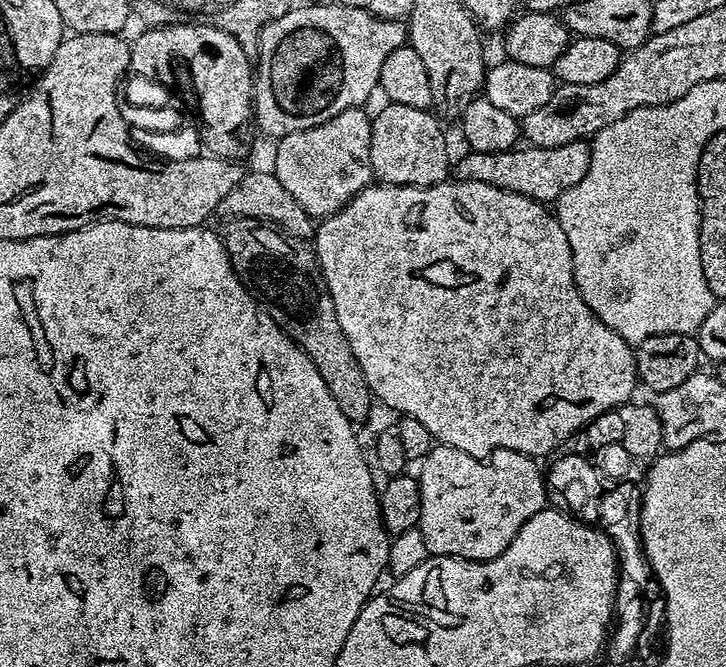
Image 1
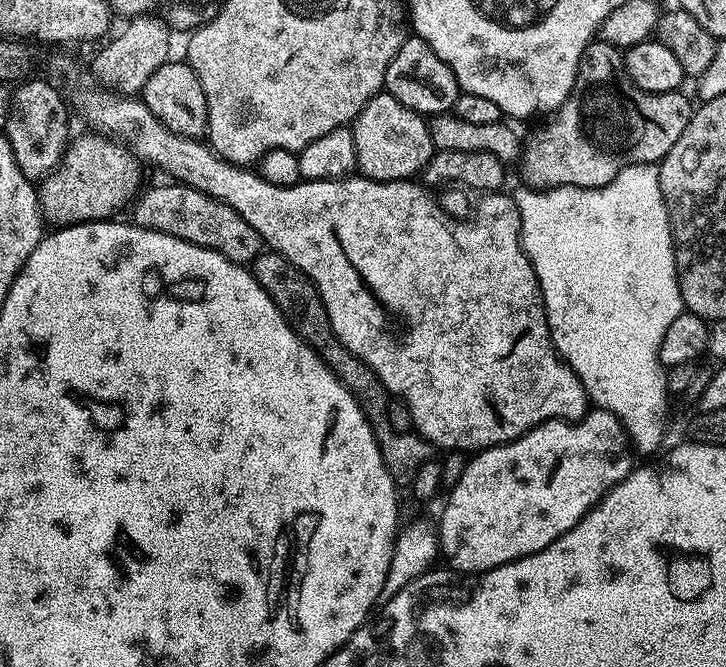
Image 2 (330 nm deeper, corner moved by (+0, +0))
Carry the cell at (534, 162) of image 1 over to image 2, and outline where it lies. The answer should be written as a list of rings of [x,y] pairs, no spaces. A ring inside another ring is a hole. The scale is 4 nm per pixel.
[[[597,38],[586,46],[578,62],[578,95],[573,94],[562,107],[551,113],[550,119],[522,144],[518,161],[520,176],[529,188],[605,188],[617,174],[631,164],[659,165],[664,155],[678,142],[686,122],[694,111],[683,91],[644,92],[629,78],[624,68],[624,52],[610,42]]]

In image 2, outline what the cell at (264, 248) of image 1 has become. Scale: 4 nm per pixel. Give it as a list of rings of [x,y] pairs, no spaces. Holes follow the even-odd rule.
[[[271,250],[261,251],[260,255],[252,261],[250,271],[256,280],[270,294],[274,306],[286,317],[288,324],[302,339],[316,351],[322,358],[322,362],[336,375],[346,386],[346,390],[358,402],[362,414],[368,419],[368,425],[376,436],[376,441],[382,454],[382,462],[386,470],[391,474],[397,485],[411,485],[414,474],[418,474],[427,460],[433,459],[434,448],[419,432],[399,432],[390,426],[388,417],[388,401],[390,394],[385,390],[383,382],[358,358],[342,346],[338,334],[330,326],[330,318],[326,314],[326,306],[320,297],[320,291],[312,280],[302,270],[298,270],[282,254]]]

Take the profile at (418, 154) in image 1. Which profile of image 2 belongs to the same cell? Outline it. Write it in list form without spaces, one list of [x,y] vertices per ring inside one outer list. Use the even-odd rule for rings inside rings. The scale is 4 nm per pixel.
[[[379,92],[350,125],[359,175],[370,180],[412,180],[423,173],[434,151],[428,120],[421,113],[402,106],[398,98]]]

